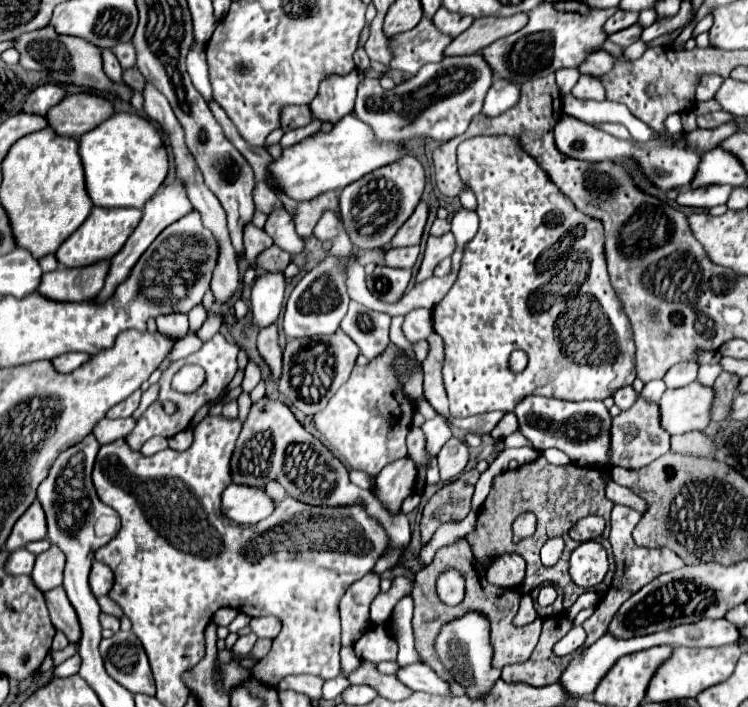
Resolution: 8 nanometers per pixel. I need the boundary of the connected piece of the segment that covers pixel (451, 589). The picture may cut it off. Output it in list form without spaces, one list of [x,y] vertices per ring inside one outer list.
[[[448,570],[440,576],[438,584],[438,596],[444,604],[460,604],[464,598],[464,578],[456,570]]]

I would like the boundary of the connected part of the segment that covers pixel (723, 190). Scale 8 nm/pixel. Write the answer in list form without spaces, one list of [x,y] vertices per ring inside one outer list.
[[[706,186],[706,188],[698,188],[698,190],[684,190],[676,196],[676,202],[680,206],[710,210],[718,204],[726,204],[730,192],[732,192],[732,188],[728,188],[728,186]]]

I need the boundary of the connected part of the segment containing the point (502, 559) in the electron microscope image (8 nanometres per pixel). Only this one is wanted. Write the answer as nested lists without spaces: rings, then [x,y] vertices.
[[[508,554],[508,556],[498,556],[492,566],[488,568],[488,582],[498,584],[498,586],[518,586],[524,580],[526,564],[520,554]]]

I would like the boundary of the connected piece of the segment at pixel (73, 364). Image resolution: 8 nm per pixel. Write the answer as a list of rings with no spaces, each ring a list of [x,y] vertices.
[[[72,352],[72,354],[64,354],[52,360],[52,366],[56,368],[56,372],[72,372],[76,368],[80,368],[86,360],[90,358],[90,354],[84,352]]]

